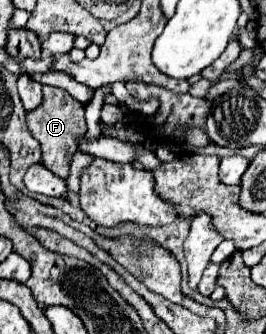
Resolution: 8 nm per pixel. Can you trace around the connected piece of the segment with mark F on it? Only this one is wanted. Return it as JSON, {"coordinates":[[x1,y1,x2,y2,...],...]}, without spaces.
{"coordinates":[[43,87,43,103,39,109,27,113,27,127,31,135,39,141,41,145,41,163,57,177,67,179,69,177,69,167,73,161,73,155,77,151,77,141,87,133,85,117,83,117,83,105,75,101,67,91,59,87]]}

